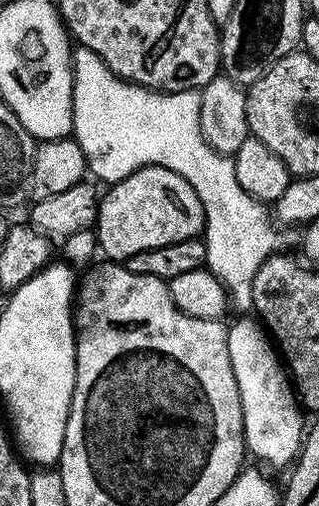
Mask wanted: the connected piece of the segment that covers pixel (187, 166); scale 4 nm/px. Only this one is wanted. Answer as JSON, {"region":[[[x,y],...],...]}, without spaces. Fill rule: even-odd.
{"region":[[[76,47],[73,52],[73,67],[75,70],[73,139],[79,143],[85,154],[87,172],[105,180],[105,184],[109,186],[116,184],[118,180],[125,179],[137,169],[150,164],[165,166],[169,170],[181,174],[181,178],[185,178],[185,182],[189,182],[189,186],[193,186],[193,190],[197,190],[205,210],[205,218],[207,219],[205,225],[206,267],[227,289],[232,309],[250,309],[253,278],[261,265],[276,251],[274,228],[276,225],[269,215],[268,205],[264,201],[250,196],[241,186],[241,182],[237,182],[234,159],[207,145],[201,119],[203,115],[202,95],[195,90],[164,92],[150,86],[136,84],[130,80],[123,80],[107,65],[107,61],[97,55],[92,48]]]}

